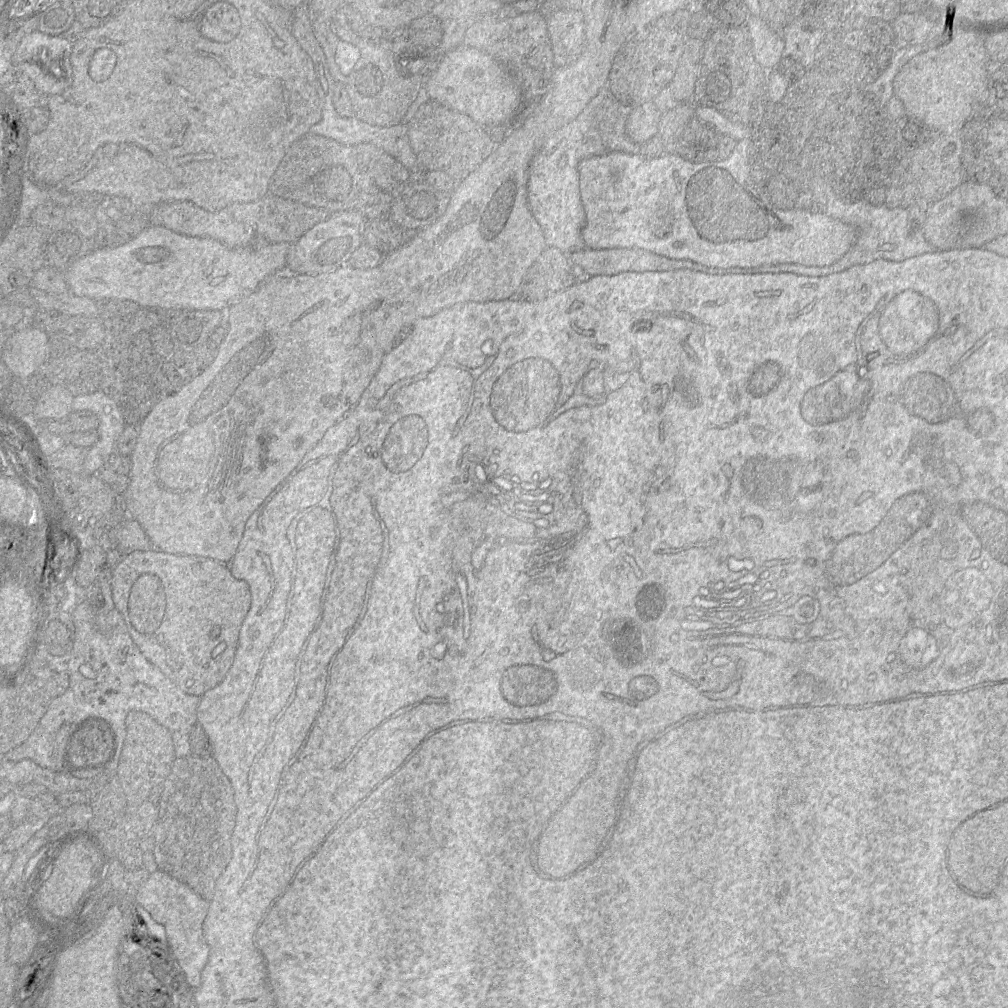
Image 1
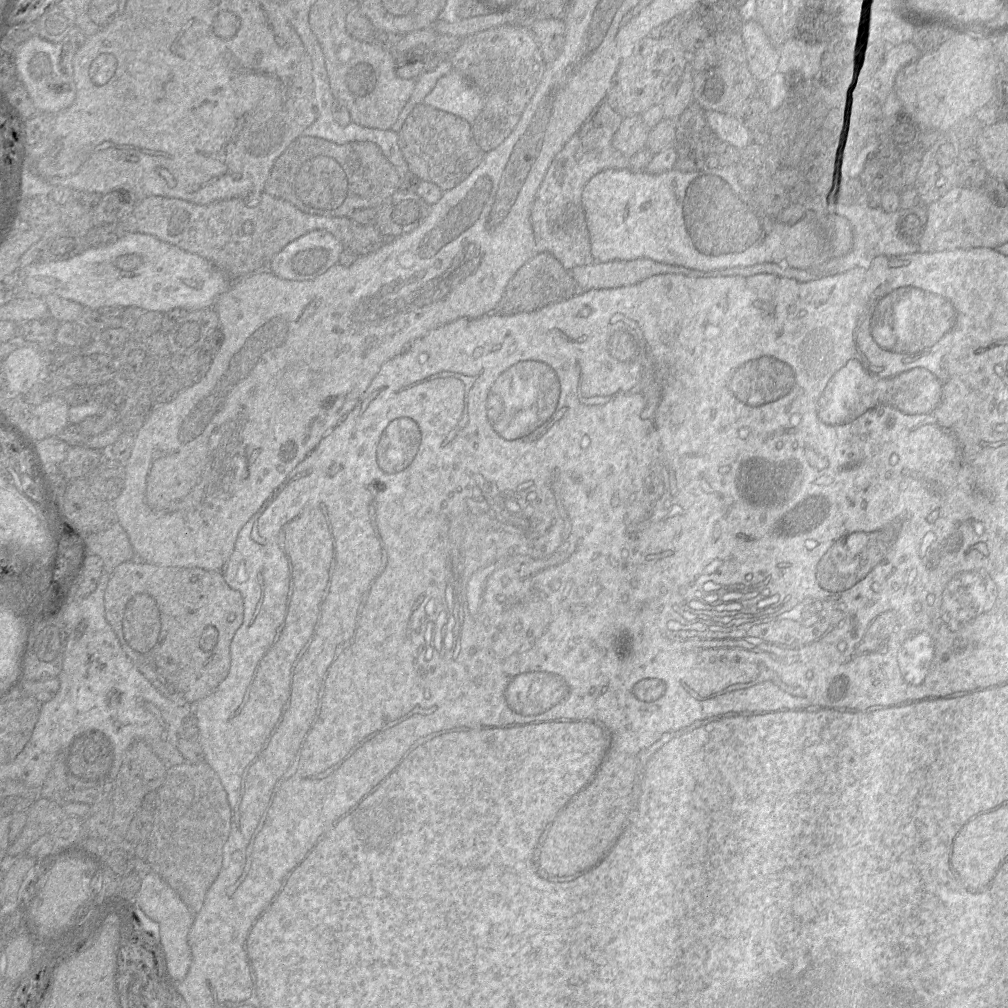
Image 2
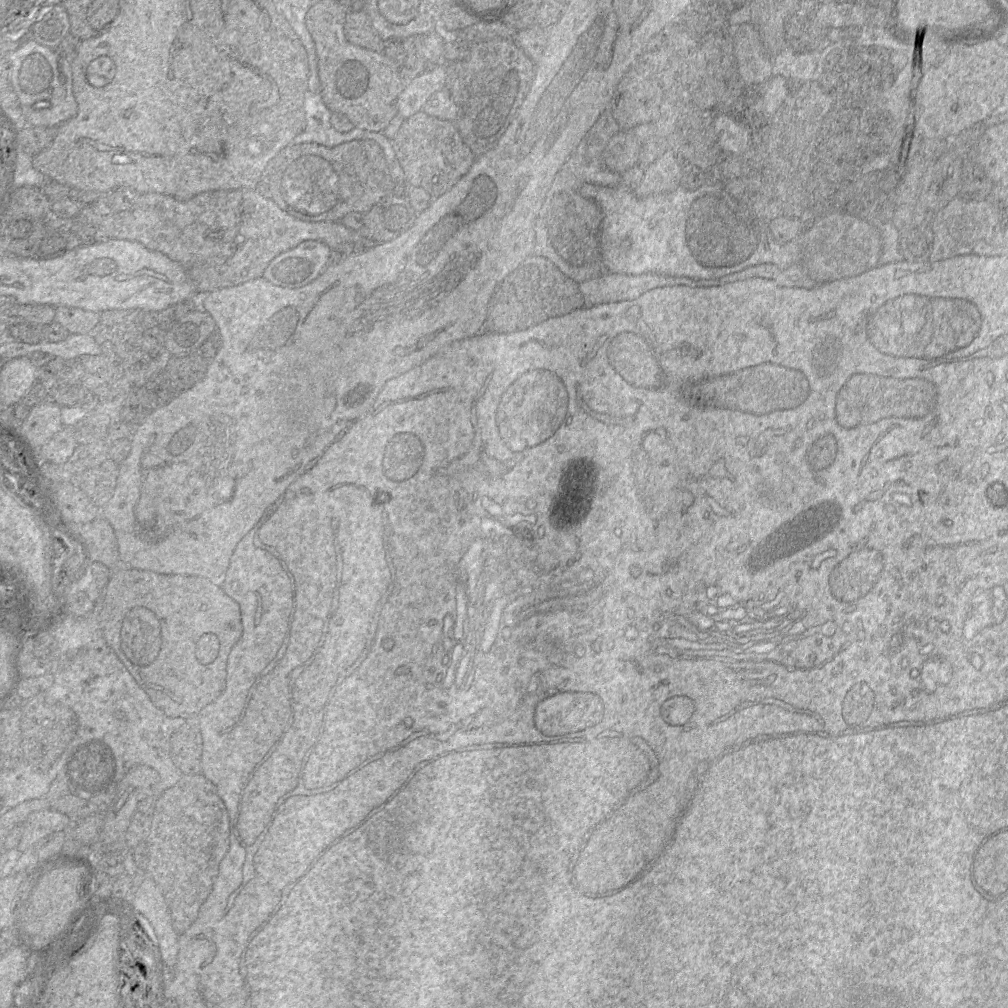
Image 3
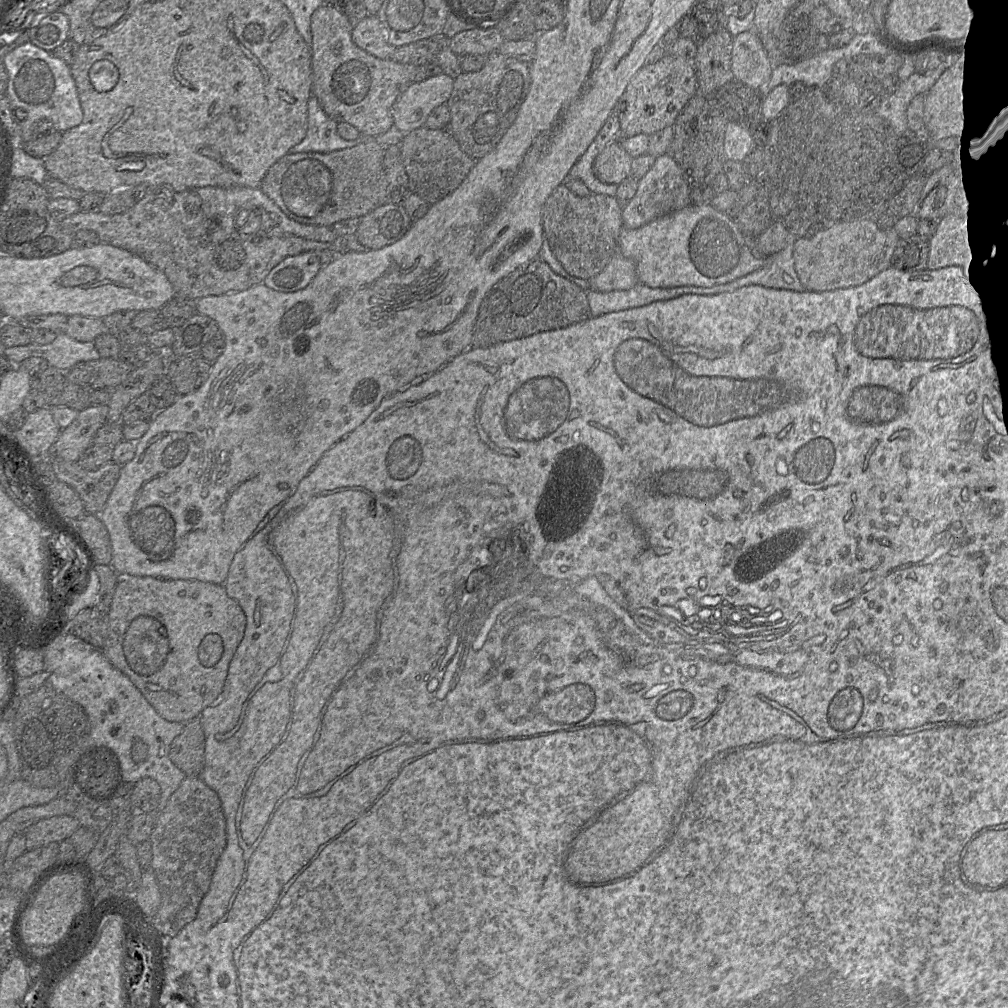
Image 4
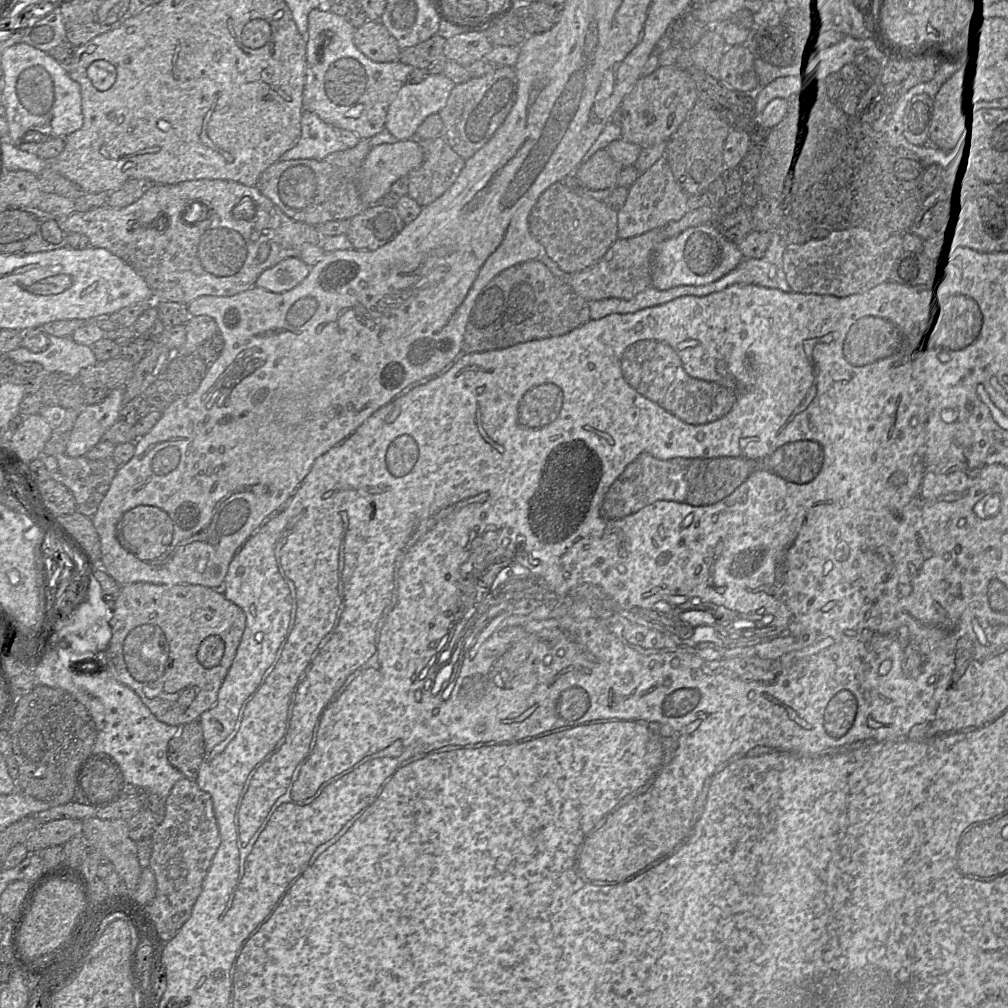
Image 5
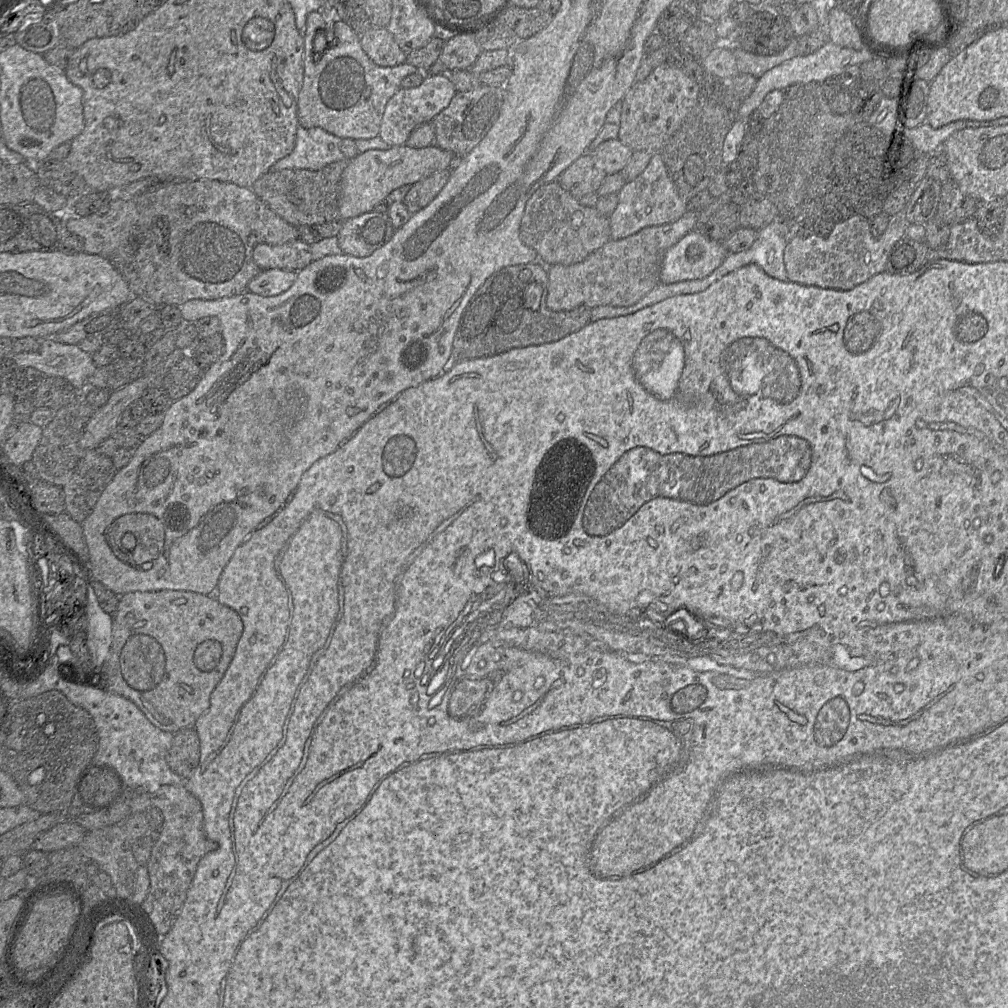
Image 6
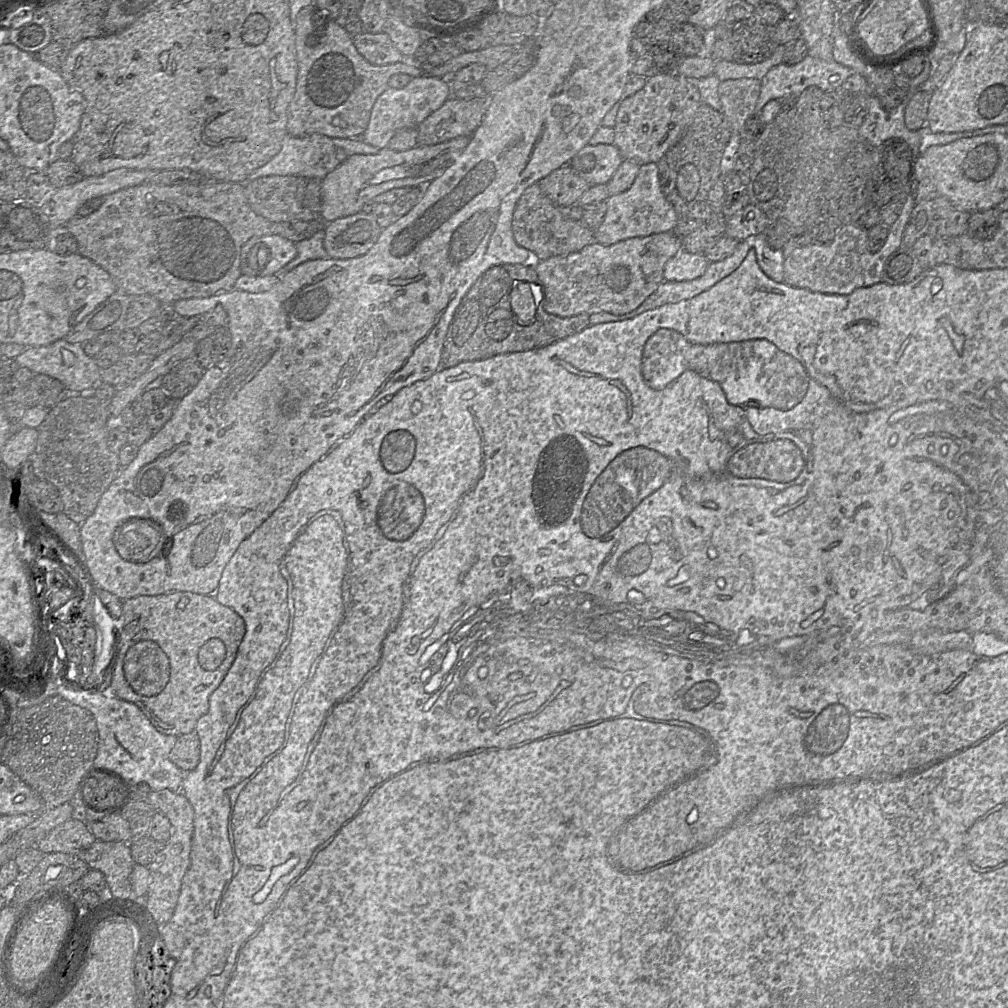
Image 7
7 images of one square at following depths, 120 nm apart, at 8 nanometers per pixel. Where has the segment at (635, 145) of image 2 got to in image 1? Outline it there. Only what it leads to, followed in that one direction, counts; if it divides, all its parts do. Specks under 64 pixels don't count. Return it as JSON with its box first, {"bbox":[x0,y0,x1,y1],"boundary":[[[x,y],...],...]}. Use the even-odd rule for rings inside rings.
{"bbox":[626,101,661,145],"boundary":[[[652,101],[635,107],[626,119],[626,135],[638,145],[647,142],[657,135],[661,115]]]}

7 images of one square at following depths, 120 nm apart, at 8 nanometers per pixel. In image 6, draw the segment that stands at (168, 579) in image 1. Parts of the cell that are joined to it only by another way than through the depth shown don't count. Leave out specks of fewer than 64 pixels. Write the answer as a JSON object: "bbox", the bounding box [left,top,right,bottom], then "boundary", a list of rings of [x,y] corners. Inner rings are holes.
{"bbox":[102,590,243,733],"boundary":[[[182,590],[135,591],[126,593],[119,597],[118,608],[112,616],[112,644],[108,658],[103,665],[105,680],[102,686],[110,692],[132,701],[144,713],[147,719],[162,731],[177,733],[185,728],[195,728],[197,720],[209,709],[211,695],[223,679],[234,658],[243,628],[243,621],[239,614],[232,608],[221,604],[213,595]]]}

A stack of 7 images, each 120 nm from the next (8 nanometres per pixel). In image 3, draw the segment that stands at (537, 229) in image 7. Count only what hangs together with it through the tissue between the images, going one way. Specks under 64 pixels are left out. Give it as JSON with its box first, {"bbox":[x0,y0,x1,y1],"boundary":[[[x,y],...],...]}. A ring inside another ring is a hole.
{"bbox":[548,190,603,266],"boundary":[[[565,190],[553,196],[548,209],[548,232],[557,253],[568,263],[582,266],[601,261],[600,229],[603,214],[592,200],[581,197],[577,190]]]}

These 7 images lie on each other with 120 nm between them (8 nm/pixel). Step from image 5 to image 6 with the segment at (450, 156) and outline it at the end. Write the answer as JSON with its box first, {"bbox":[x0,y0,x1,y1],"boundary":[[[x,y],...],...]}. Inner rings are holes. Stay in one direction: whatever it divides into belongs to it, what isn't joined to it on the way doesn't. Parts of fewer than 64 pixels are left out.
{"bbox":[402,169,452,214],"boundary":[[[445,169],[411,185],[402,201],[411,214],[414,214],[429,204],[443,189],[450,178],[452,169]]]}

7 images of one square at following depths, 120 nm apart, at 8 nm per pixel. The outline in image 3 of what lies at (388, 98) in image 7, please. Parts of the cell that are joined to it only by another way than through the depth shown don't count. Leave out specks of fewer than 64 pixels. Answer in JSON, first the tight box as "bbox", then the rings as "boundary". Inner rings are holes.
{"bbox":[397,64,445,118],"boundary":[[[445,64],[437,65],[432,70],[425,70],[422,74],[406,83],[397,100],[397,113],[403,118],[408,118],[422,111],[428,99],[435,92],[445,87],[445,81]]]}

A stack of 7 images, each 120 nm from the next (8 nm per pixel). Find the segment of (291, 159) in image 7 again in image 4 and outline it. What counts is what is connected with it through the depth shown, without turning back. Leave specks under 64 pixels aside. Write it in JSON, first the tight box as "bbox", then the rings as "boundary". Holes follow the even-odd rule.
{"bbox":[288,95,377,153],"boundary":[[[311,95],[308,101],[308,128],[304,139],[292,147],[288,153],[319,152],[329,153],[335,150],[351,148],[377,136],[360,135],[355,140],[346,140],[337,132],[335,119],[326,114],[317,98]]]}

